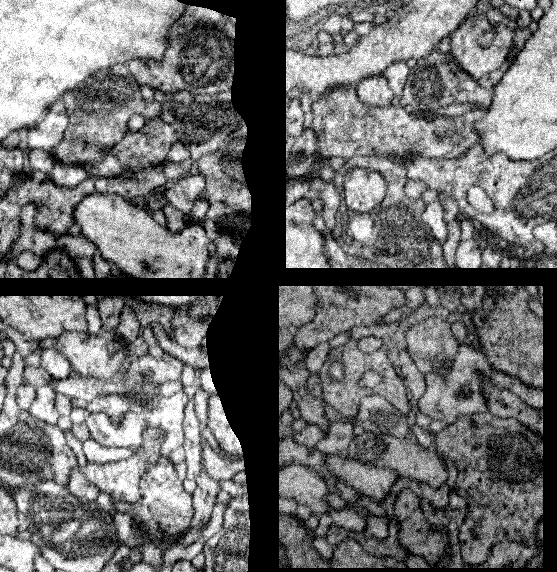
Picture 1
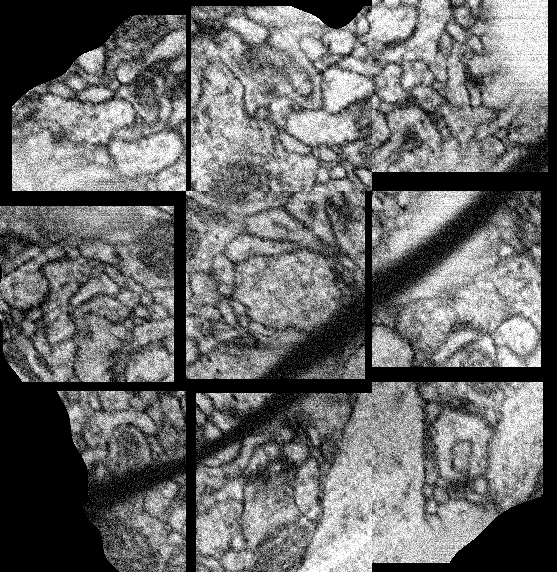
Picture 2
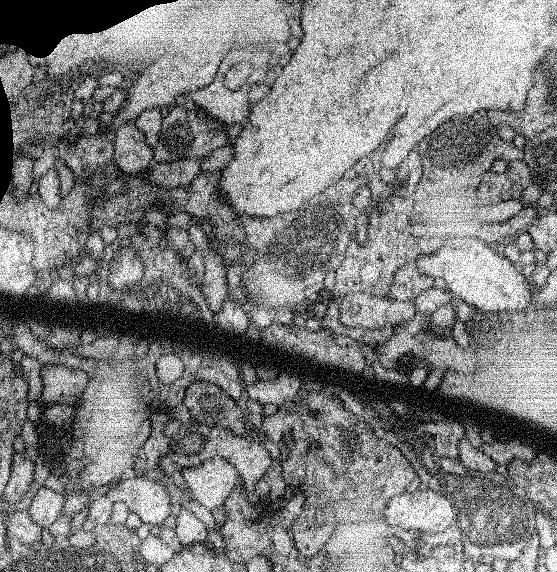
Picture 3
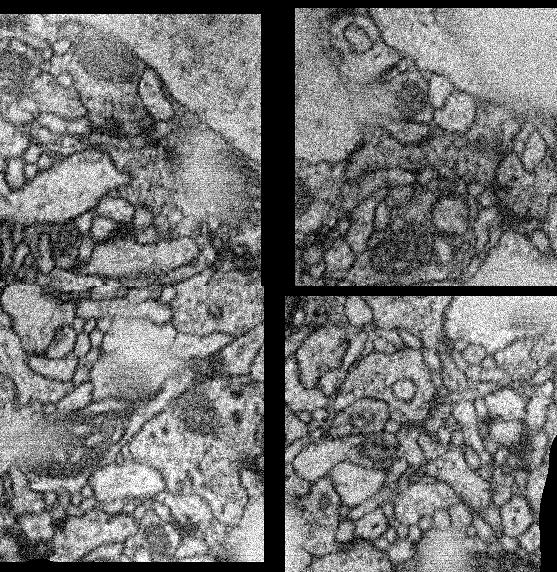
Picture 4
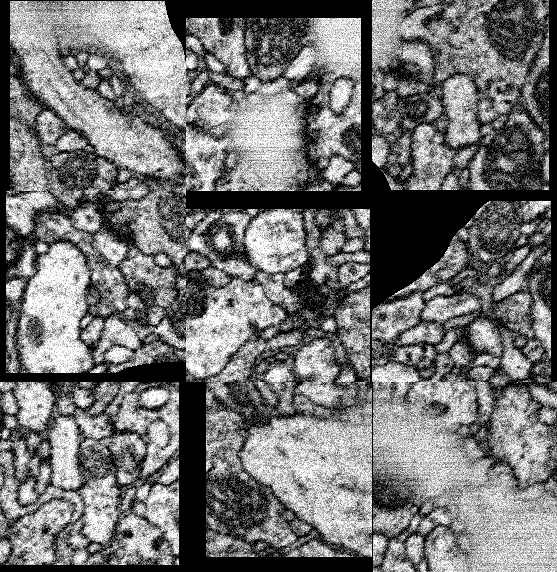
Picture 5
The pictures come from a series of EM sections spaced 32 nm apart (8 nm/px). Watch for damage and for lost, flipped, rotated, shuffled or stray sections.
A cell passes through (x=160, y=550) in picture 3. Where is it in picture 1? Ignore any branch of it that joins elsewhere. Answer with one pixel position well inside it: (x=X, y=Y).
(x=323, y=548)

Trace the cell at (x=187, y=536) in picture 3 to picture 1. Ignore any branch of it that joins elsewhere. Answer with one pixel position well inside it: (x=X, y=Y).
(x=345, y=518)

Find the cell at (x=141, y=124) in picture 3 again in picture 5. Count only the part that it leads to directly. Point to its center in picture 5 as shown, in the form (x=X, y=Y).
(x=70, y=141)

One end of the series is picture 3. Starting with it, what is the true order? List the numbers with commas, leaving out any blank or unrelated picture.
3, 4, 2, 1, 5

